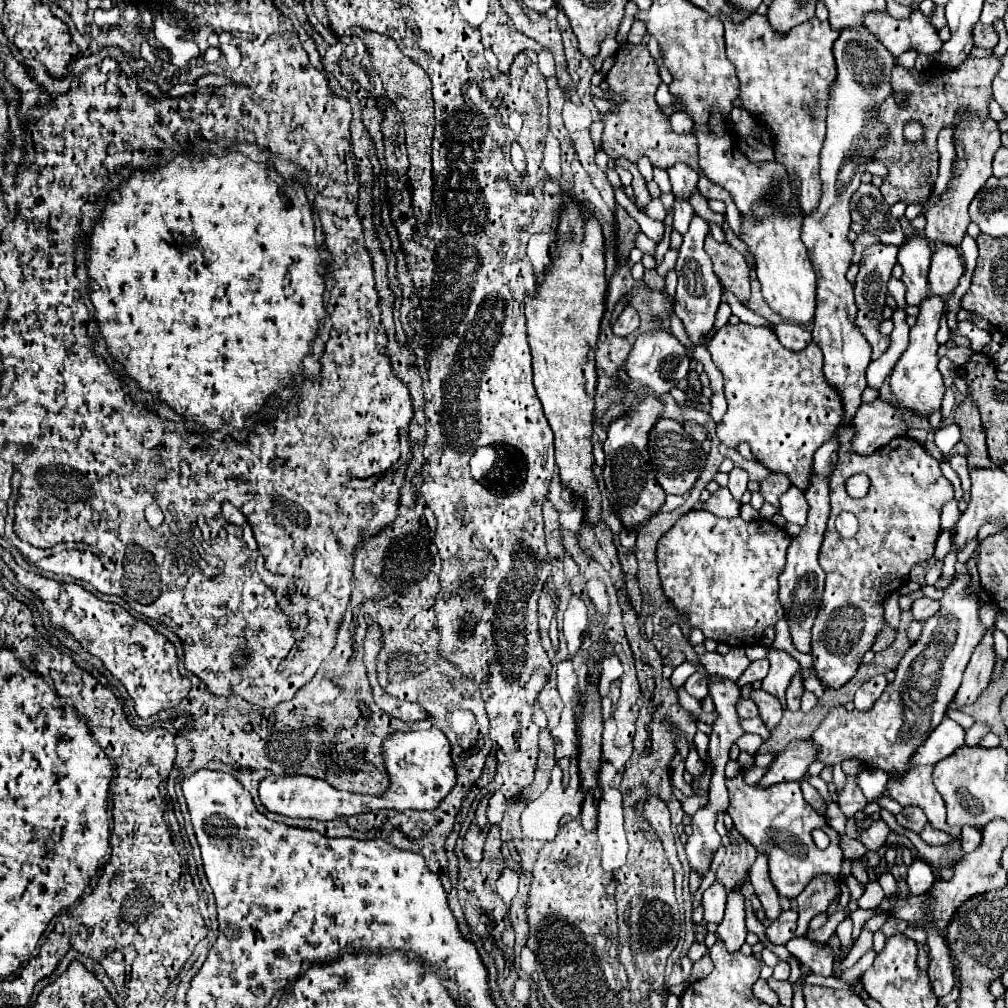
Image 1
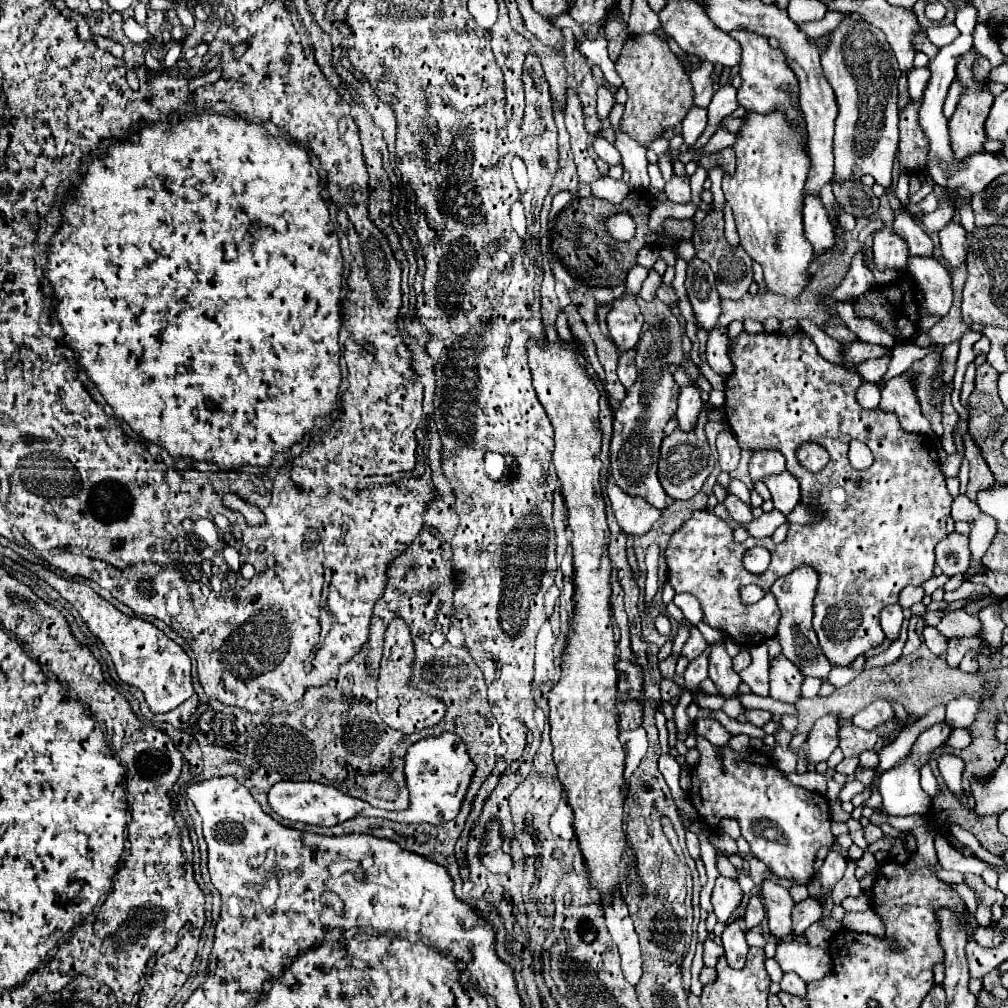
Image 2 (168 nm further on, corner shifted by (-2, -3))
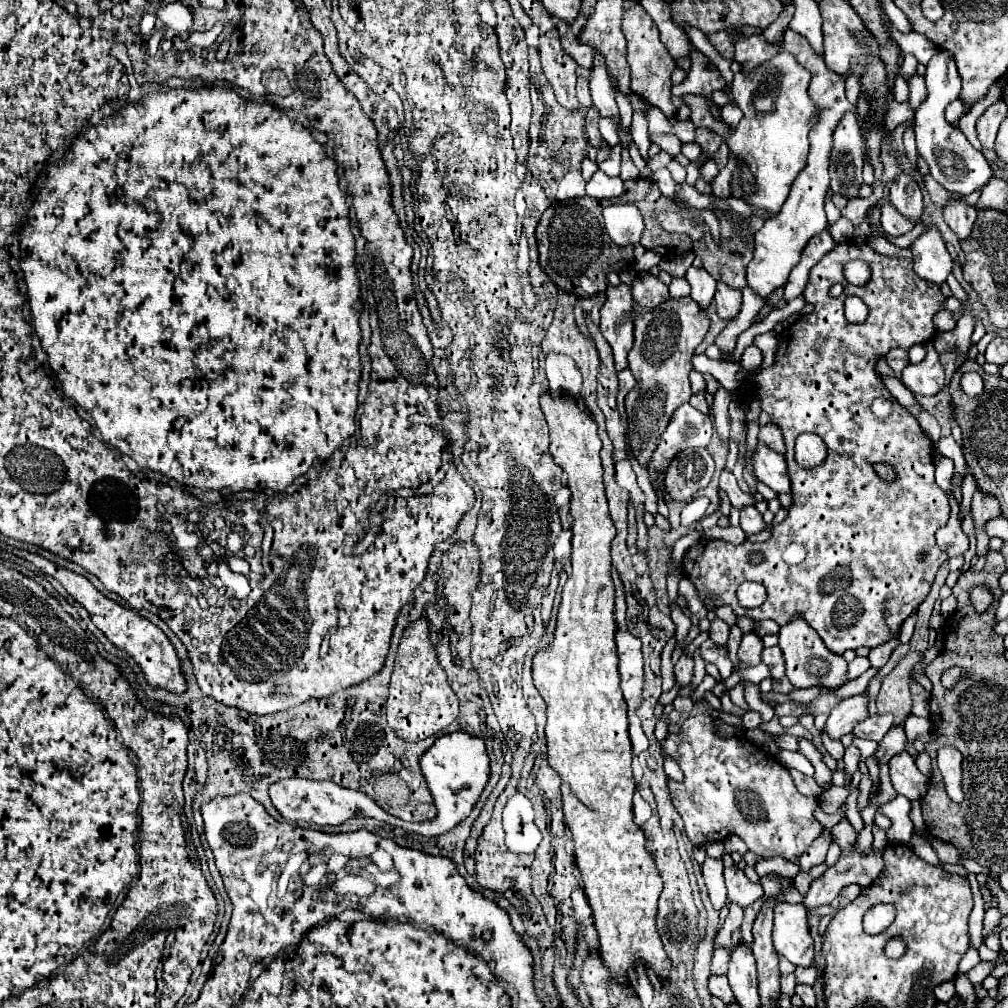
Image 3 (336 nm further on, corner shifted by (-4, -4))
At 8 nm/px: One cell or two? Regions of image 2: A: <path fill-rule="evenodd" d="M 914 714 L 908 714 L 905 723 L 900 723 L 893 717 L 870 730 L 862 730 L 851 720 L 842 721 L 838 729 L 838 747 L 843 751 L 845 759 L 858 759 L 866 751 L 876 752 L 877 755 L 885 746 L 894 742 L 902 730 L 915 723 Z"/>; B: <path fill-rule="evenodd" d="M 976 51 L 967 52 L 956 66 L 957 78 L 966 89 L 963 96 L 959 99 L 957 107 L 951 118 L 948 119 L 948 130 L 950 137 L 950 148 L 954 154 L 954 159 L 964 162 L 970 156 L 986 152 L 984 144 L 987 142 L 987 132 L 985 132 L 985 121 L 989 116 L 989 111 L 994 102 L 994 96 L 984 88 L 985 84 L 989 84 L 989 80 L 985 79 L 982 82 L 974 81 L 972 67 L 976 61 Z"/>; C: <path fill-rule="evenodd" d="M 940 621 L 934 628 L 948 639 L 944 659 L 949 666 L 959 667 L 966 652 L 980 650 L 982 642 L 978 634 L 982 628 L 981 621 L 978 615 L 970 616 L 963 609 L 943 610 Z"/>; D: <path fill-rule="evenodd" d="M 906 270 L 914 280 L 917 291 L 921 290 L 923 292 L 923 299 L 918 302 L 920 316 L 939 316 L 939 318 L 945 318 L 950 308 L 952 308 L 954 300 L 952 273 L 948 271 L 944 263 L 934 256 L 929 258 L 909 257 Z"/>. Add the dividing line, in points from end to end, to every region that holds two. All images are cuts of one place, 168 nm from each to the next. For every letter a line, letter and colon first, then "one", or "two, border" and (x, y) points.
A: one
B: one
C: two, border (977, 637), (961, 636), (948, 639)
D: one

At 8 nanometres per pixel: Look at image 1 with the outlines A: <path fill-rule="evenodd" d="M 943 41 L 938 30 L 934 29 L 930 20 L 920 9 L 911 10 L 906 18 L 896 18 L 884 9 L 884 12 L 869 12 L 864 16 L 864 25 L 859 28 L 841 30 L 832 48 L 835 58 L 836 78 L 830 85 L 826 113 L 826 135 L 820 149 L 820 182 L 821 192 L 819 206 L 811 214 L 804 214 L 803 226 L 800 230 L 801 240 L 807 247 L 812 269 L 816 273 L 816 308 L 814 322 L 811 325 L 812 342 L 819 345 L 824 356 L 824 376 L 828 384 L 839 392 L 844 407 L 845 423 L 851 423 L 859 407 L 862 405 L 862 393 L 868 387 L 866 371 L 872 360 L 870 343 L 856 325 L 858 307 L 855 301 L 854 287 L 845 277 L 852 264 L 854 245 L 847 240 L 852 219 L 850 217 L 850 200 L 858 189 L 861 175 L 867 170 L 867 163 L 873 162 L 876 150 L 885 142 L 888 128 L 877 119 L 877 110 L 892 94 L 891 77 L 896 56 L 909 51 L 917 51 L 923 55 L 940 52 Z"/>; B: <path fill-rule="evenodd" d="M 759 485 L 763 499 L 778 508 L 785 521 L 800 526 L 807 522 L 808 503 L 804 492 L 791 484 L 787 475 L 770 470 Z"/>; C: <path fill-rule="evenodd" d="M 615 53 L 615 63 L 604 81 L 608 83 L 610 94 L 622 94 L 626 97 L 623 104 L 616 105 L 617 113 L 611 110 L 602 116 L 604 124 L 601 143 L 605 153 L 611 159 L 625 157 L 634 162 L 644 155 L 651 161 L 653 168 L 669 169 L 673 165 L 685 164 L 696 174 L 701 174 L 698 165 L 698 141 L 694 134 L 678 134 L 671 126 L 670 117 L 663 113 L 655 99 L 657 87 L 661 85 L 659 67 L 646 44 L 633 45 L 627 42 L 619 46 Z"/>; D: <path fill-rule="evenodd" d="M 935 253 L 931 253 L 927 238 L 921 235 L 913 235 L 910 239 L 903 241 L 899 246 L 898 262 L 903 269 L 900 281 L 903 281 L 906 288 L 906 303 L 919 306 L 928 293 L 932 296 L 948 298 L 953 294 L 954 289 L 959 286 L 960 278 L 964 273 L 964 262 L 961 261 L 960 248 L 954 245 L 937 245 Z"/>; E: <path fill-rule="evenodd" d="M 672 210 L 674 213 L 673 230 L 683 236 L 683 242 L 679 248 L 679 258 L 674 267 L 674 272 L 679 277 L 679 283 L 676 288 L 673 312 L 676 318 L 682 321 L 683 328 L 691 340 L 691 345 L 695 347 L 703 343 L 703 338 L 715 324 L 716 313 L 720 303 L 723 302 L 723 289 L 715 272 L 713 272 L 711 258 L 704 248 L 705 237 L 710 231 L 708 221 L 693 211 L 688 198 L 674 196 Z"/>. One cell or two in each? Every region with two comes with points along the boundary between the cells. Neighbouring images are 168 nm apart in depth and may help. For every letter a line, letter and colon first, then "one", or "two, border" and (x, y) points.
A: two, border (863, 25), (879, 40), (895, 56)
B: two, border (791, 485), (778, 499), (778, 507)
C: one
D: two, border (932, 253), (927, 273), (929, 292)
E: two, border (695, 213), (690, 219), (688, 229), (684, 235)

